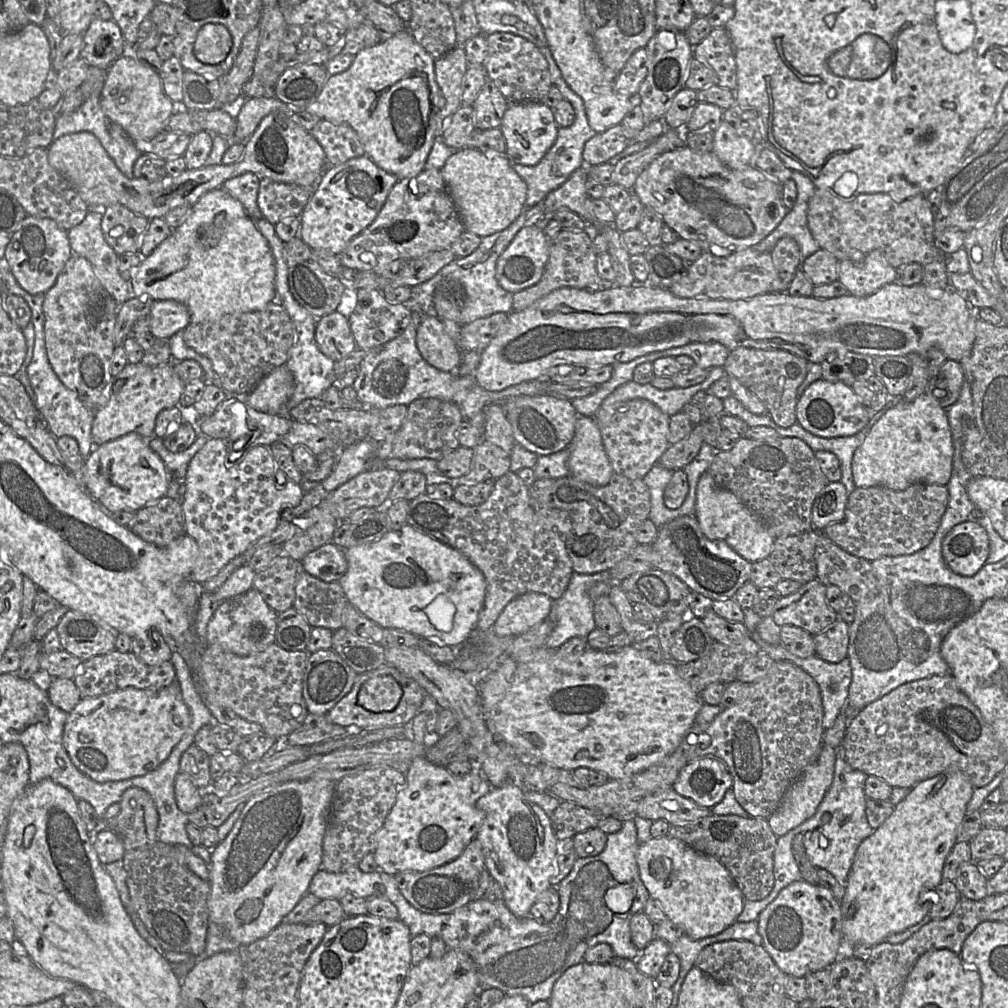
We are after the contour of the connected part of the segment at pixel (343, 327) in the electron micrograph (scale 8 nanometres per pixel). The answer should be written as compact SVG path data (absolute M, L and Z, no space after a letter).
M338 311L317 320L315 339L320 351L335 362L357 349L347 317Z

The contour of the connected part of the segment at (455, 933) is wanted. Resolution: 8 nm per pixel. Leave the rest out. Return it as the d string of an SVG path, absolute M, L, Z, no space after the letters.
M633 819L622 822L622 828L607 835L604 850L597 856L577 858L566 878L557 886L560 906L557 915L549 923L540 923L532 917L519 918L500 902L479 899L446 914L428 914L414 908L401 894L394 875L383 871L365 873L358 866L347 868L343 872L328 872L320 869L312 878L308 893L319 899L341 899L346 894L369 898L371 896L386 897L398 911L398 919L410 930L411 939L419 934L430 938L440 937L448 950L459 950L467 953L478 970L479 991L498 988L507 996L520 995L530 1004L539 1000L549 1000L557 979L570 967L584 961L584 954L599 943L610 945L616 958L637 961L643 950L639 950L631 941L630 921L632 917L644 910L650 895L644 886L639 873L636 852L639 846L637 830Z

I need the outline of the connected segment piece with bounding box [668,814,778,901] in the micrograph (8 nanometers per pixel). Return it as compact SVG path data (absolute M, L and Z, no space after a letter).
M712 815L687 824L670 825L668 835L700 853L714 856L729 871L745 900L760 901L774 886L773 854L778 837L767 819L737 815Z

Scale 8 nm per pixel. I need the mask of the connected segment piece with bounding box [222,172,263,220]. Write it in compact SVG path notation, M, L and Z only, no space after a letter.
M248 172L226 180L222 188L239 200L252 219L261 219L263 214L258 206L258 191L261 178Z

